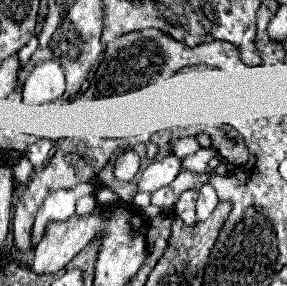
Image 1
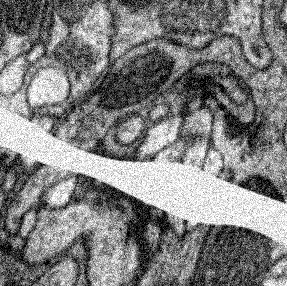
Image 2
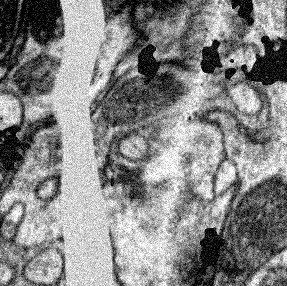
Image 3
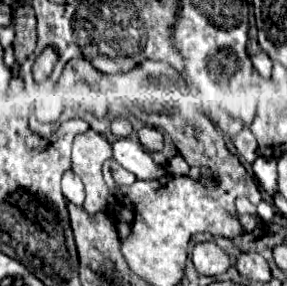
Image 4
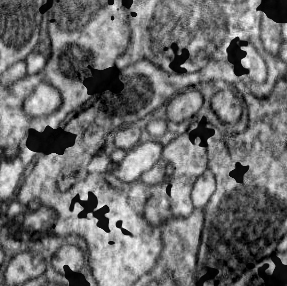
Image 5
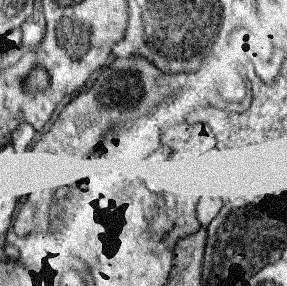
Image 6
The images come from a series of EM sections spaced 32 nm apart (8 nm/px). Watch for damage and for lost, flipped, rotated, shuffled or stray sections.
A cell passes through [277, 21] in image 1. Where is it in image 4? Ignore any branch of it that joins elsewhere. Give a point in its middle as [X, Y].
[2, 16]

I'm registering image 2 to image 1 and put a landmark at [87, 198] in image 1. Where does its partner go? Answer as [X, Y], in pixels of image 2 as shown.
[82, 186]

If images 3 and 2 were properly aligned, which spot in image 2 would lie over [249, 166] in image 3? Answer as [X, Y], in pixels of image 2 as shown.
[233, 161]

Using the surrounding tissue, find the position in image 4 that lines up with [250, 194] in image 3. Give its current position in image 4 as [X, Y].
[45, 203]

